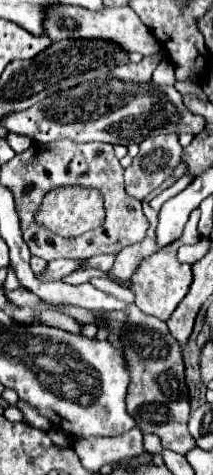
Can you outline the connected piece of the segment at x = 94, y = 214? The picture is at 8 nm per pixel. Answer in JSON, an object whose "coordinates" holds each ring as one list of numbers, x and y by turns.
{"coordinates":[[57,189,49,193,37,213,37,223,61,237,79,237,101,225,105,207,95,189]]}

